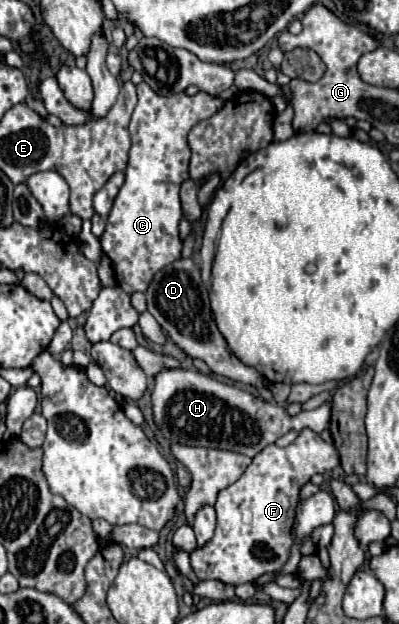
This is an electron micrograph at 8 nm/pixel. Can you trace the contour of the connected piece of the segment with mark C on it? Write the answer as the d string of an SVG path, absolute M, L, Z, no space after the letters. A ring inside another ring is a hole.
M141 82L137 86L137 96L139 96L139 102L135 106L135 112L133 112L131 124L129 124L133 144L129 150L129 164L125 170L125 182L115 198L113 210L107 218L107 228L101 236L103 252L111 258L115 274L117 274L115 276L117 286L121 290L125 290L127 294L145 292L155 272L159 272L167 264L173 264L177 258L181 258L183 242L179 238L179 220L183 218L183 208L181 208L179 188L181 188L181 182L185 182L189 178L191 150L187 146L187 132L199 120L213 116L225 104L225 100L221 96L205 94L203 90L197 92L195 96L189 96L185 92L173 94L173 96L159 96L145 82Z

